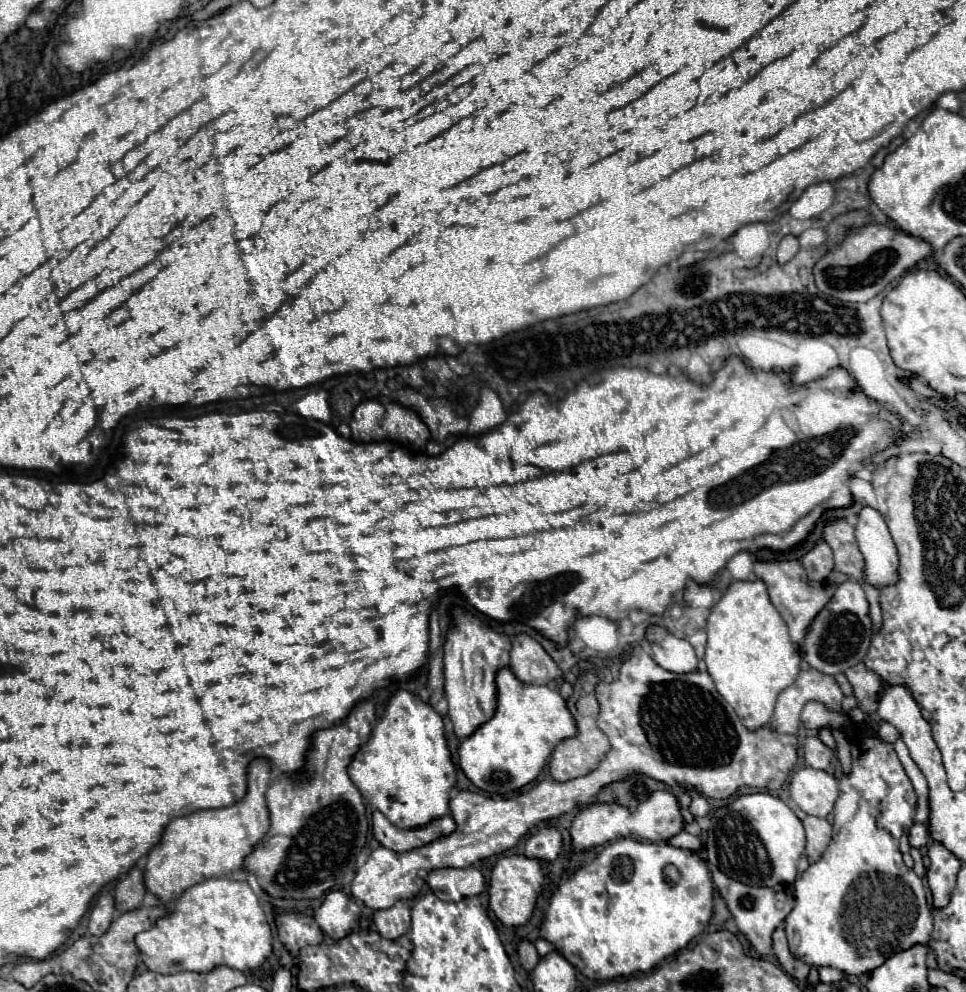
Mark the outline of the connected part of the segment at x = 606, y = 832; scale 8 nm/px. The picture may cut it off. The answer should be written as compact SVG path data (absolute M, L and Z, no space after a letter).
M655 790L649 794L647 802L639 804L635 810L621 806L617 802L605 804L605 802L591 802L579 814L573 818L571 824L571 838L573 838L573 848L575 850L587 850L597 844L611 842L621 836L635 836L651 842L663 842L669 840L671 836L679 834L683 830L683 816L677 798L669 790Z

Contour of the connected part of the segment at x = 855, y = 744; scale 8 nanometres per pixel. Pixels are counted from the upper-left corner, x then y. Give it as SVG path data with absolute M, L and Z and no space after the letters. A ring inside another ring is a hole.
M871 722L868 728L858 730L857 736L851 738L853 768L849 774L839 778L839 798L833 810L833 838L823 856L813 862L803 874L797 876L795 888L795 908L785 918L785 932L793 956L799 956L809 966L831 966L839 968L845 974L859 976L881 966L895 952L907 950L915 944L927 944L933 920L931 910L925 900L923 880L905 866L899 840L915 824L915 806L917 794L909 776L905 774L897 752L891 742L885 742L877 730L881 722ZM885 806L885 826L879 824L881 808Z

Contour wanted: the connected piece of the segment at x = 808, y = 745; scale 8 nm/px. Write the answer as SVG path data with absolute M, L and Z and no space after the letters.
M809 734L805 738L803 744L803 752L805 752L805 762L811 768L819 768L825 772L835 772L837 770L837 756L831 748L827 748L817 736Z

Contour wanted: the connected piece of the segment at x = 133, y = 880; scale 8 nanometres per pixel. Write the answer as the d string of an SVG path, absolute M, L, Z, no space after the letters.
M133 866L127 878L119 880L115 886L115 906L117 910L135 910L141 906L147 894L147 886L143 880L143 868Z

